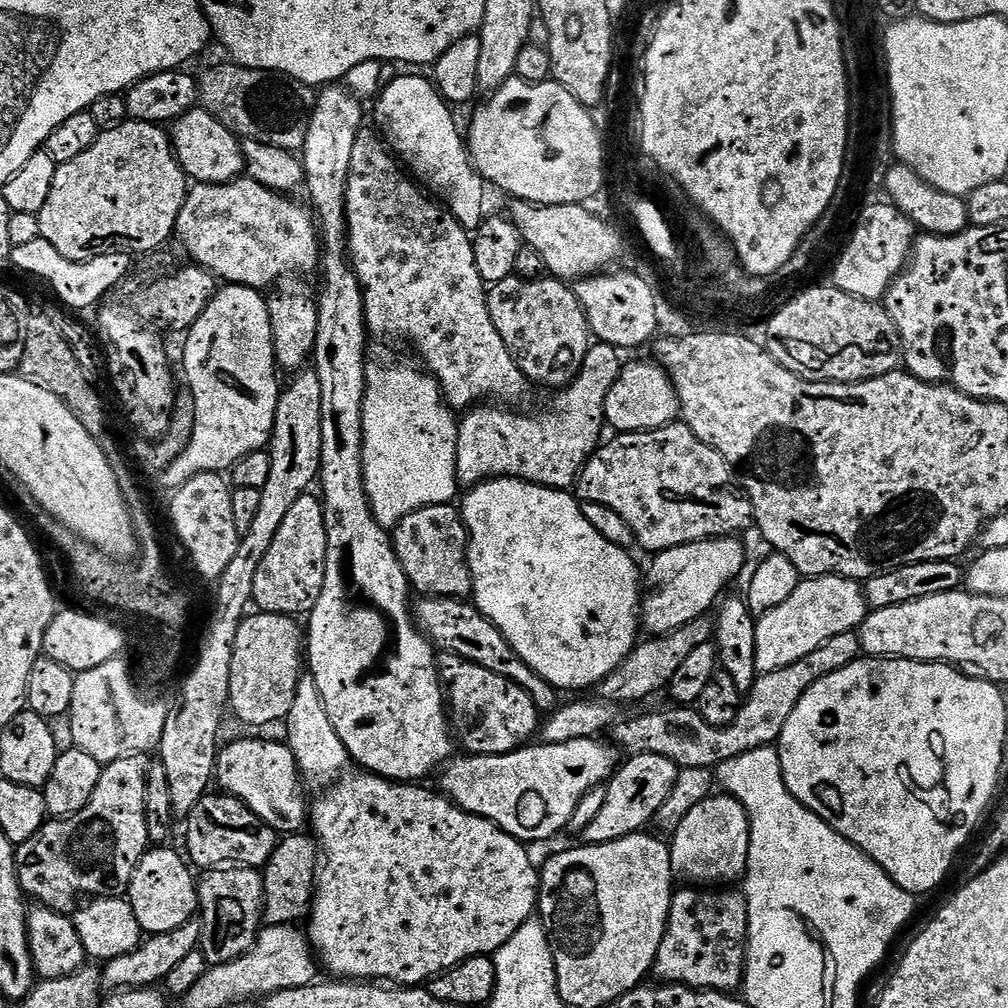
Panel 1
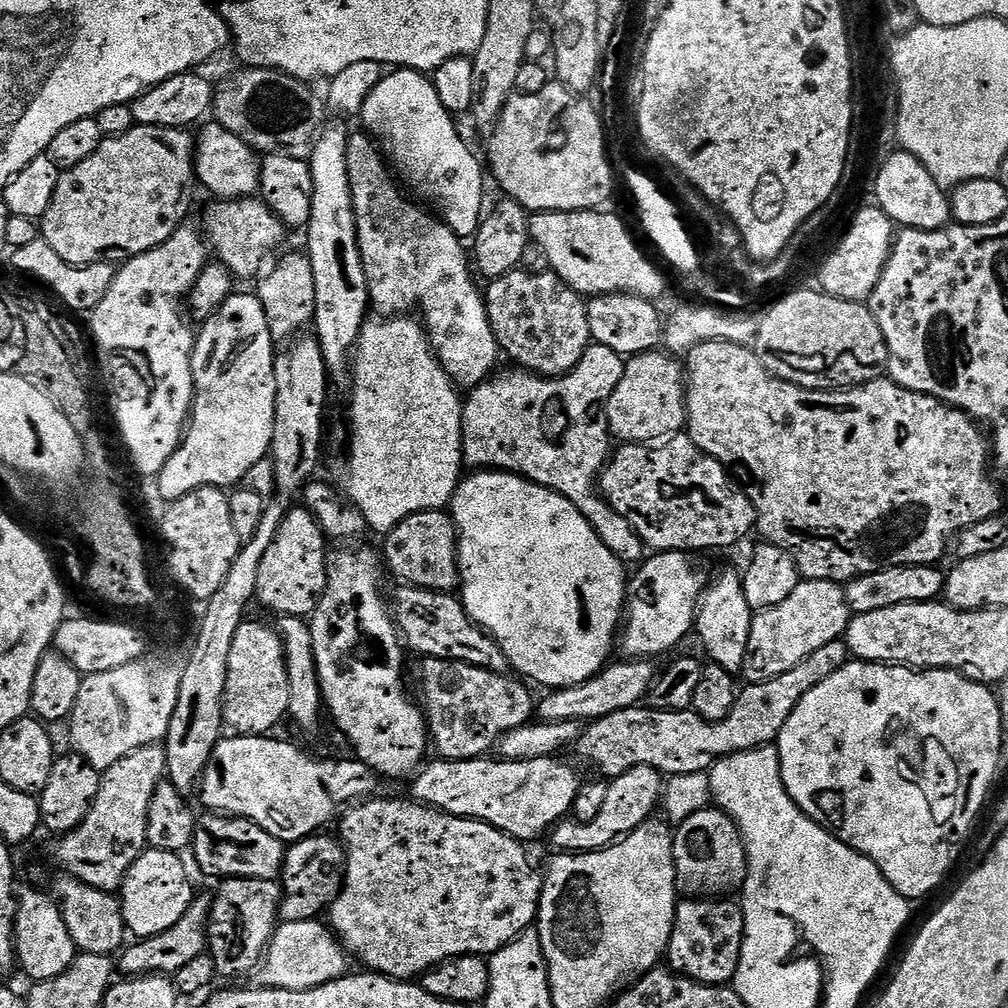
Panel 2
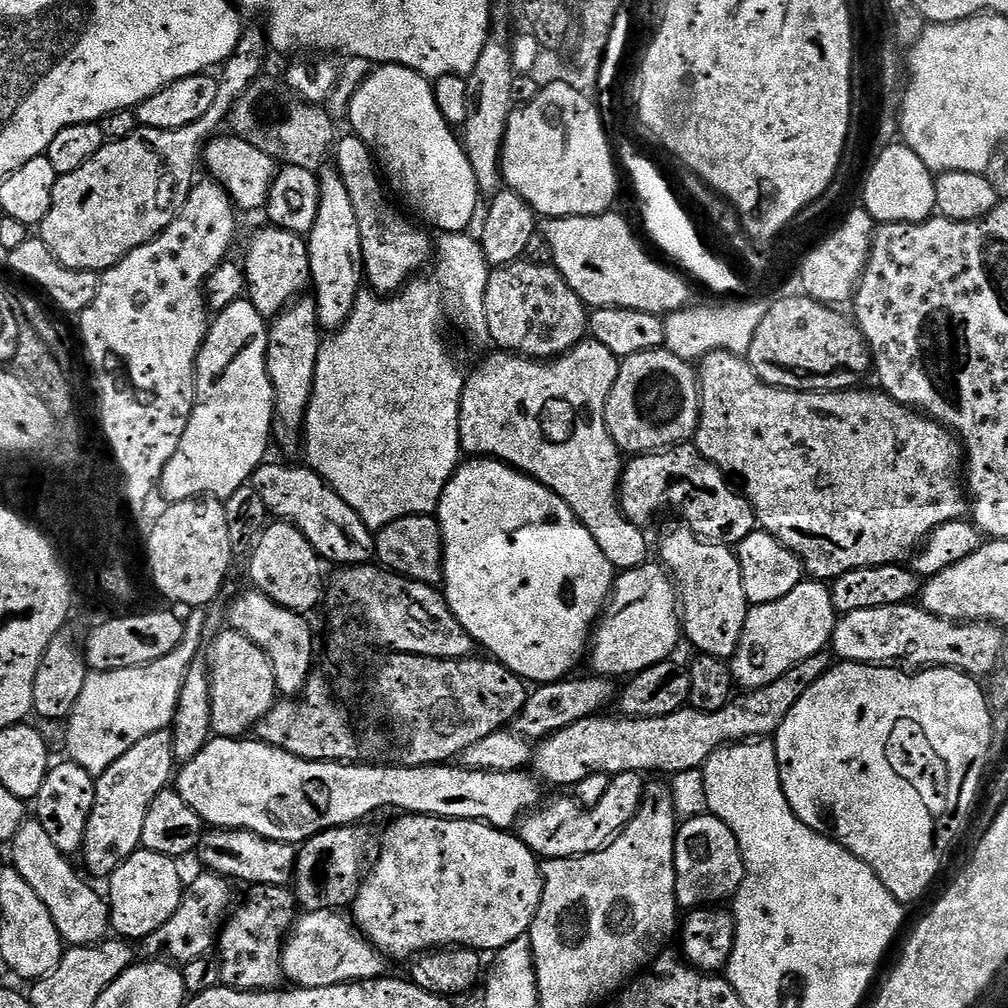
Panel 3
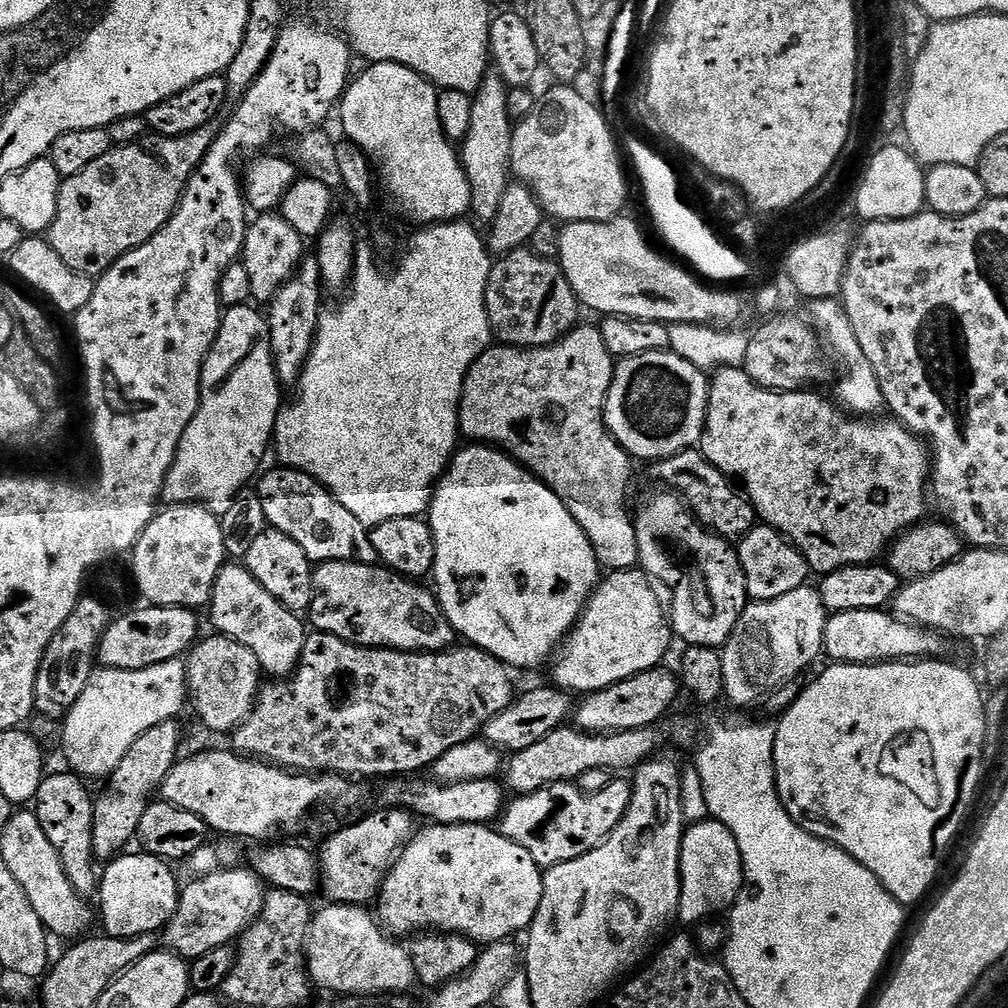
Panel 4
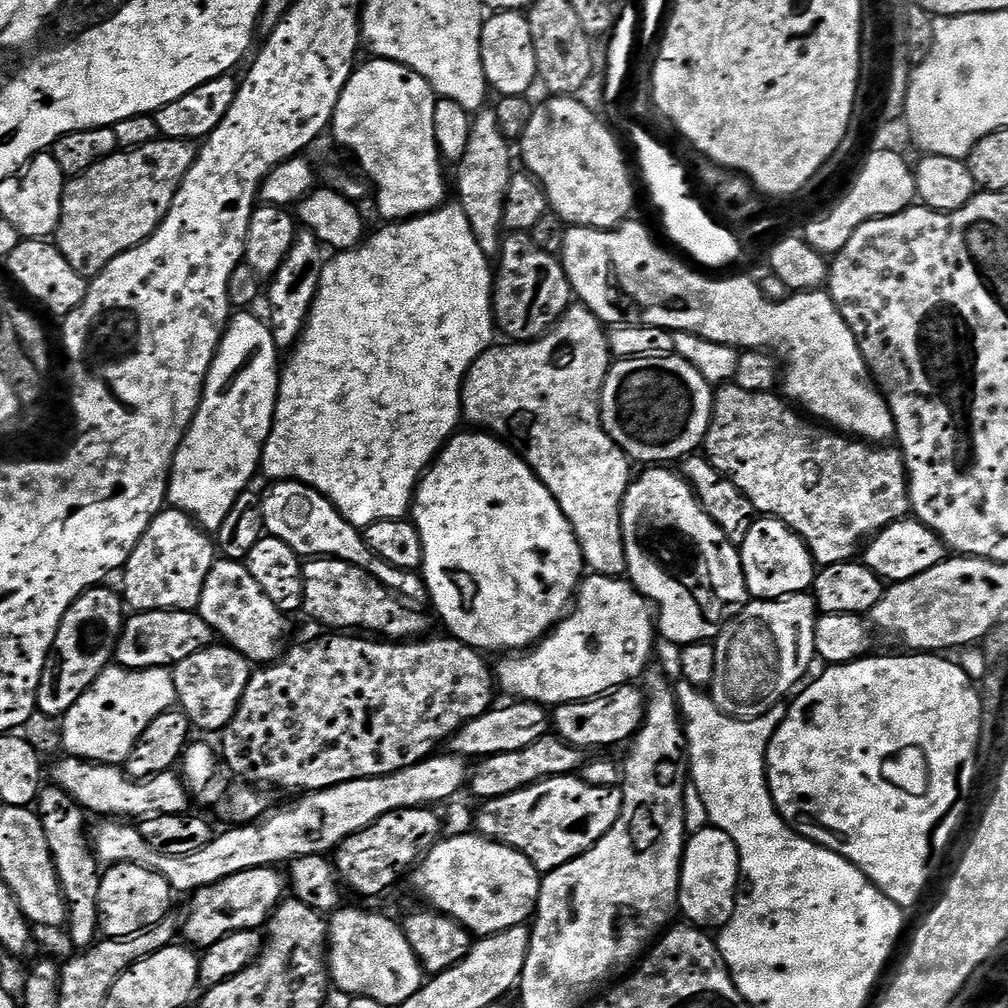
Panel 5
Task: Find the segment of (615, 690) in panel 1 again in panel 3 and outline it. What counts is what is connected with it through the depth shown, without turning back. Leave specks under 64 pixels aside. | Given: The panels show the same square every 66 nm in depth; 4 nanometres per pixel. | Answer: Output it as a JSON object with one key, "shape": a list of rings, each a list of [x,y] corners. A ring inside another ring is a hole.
{"shape":[[[577,675],[575,678],[555,680],[553,684],[541,684],[533,687],[522,710],[512,721],[511,731],[517,732],[519,736],[523,736],[529,742],[539,742],[545,736],[552,736],[566,726],[574,726],[574,722],[578,722],[582,718],[590,718],[607,709],[604,707],[607,706],[608,699],[611,696],[613,699],[614,696],[613,681],[606,676],[587,675]]]}

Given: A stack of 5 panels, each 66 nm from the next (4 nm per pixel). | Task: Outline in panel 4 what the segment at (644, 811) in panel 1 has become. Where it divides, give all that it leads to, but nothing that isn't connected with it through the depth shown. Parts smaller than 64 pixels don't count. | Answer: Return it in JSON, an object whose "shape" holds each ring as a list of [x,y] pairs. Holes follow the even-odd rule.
{"shape":[[[612,778],[597,793],[584,793],[572,782],[548,784],[525,796],[509,799],[499,817],[498,830],[510,842],[522,846],[541,870],[547,870],[599,848],[618,822],[622,822],[631,797],[631,783],[624,778]]]}

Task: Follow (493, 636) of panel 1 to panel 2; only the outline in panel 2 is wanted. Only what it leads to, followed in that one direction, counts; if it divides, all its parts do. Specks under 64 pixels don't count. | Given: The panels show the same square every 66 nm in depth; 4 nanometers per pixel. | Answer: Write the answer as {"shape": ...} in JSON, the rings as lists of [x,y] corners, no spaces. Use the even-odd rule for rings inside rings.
{"shape":[[[400,586],[400,589],[390,596],[390,612],[403,643],[409,649],[412,647],[414,651],[421,652],[421,657],[457,660],[470,666],[489,668],[492,672],[509,671],[508,659],[502,654],[495,640],[466,614],[463,604],[455,595],[432,592],[428,588]]]}

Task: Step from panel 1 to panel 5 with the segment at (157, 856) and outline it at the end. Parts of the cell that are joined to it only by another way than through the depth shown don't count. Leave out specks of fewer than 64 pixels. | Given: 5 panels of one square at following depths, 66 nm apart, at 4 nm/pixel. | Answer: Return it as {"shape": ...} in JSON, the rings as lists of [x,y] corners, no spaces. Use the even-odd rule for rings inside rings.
{"shape":[[[114,864],[103,869],[98,890],[98,910],[100,911],[100,932],[109,940],[125,940],[128,936],[136,936],[140,932],[147,932],[158,922],[162,922],[173,911],[172,888],[154,870],[146,870],[142,866],[133,864]]]}

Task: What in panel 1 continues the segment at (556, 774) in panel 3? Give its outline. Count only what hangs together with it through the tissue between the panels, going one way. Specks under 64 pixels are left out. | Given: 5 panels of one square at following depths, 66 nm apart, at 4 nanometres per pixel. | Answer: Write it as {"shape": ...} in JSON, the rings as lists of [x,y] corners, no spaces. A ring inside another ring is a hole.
{"shape":[[[855,631],[838,634],[830,638],[830,642],[818,646],[818,650],[806,654],[806,658],[798,658],[798,662],[790,662],[790,666],[782,666],[782,670],[757,675],[751,692],[743,697],[737,718],[725,728],[708,725],[695,707],[674,706],[670,712],[644,712],[633,720],[621,719],[614,728],[615,743],[621,749],[624,747],[628,754],[656,754],[668,758],[681,770],[715,769],[730,758],[738,758],[738,754],[775,745],[782,734],[782,726],[786,726],[790,714],[794,714],[794,706],[798,706],[802,694],[806,694],[814,682],[850,666],[861,656],[860,638]]]}

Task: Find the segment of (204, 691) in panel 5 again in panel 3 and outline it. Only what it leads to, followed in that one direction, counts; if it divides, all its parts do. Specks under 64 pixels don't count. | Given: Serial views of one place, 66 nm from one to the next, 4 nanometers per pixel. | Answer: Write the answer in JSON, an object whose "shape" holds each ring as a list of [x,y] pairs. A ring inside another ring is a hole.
{"shape":[[[220,630],[215,636],[208,673],[212,730],[216,736],[240,738],[247,733],[244,732],[247,728],[248,731],[255,729],[256,723],[276,705],[274,670],[270,658],[266,658],[264,651],[246,634]]]}

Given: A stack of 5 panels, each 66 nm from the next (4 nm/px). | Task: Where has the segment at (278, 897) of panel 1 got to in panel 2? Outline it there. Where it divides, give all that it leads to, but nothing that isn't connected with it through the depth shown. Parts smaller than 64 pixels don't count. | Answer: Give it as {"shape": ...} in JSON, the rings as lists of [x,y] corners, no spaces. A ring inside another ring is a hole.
{"shape":[[[325,834],[307,836],[297,840],[295,844],[287,845],[284,854],[284,864],[280,867],[278,883],[282,889],[280,897],[280,920],[283,922],[306,922],[317,919],[321,914],[327,913],[331,904],[336,900],[342,887],[342,869],[344,866],[344,849],[339,839],[332,840]]]}

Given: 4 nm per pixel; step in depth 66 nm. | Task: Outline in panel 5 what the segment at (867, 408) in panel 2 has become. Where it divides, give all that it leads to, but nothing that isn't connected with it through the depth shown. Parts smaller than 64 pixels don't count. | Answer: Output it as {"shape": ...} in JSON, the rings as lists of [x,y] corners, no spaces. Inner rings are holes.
{"shape":[[[734,382],[725,383],[712,401],[712,421],[702,445],[706,458],[727,480],[734,482],[746,498],[750,498],[761,517],[781,520],[794,530],[794,534],[802,537],[817,565],[851,560],[865,541],[895,520],[909,515],[904,458],[895,447],[873,446],[847,434],[825,430],[777,396],[772,392],[742,390]]]}

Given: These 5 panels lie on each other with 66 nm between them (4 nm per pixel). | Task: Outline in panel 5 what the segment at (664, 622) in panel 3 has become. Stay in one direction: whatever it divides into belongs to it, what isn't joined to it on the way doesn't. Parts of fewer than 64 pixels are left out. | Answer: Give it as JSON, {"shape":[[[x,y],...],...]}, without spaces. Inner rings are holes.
{"shape":[[[595,574],[585,575],[580,581],[580,587],[576,590],[576,595],[570,605],[570,611],[561,619],[560,623],[540,641],[531,650],[525,651],[523,654],[508,654],[503,657],[504,660],[500,665],[495,665],[494,680],[502,691],[516,702],[535,702],[545,706],[555,706],[557,704],[568,704],[571,700],[589,700],[595,696],[600,696],[603,692],[614,690],[623,684],[631,684],[639,681],[643,677],[646,669],[649,667],[648,659],[652,656],[652,643],[658,640],[658,629],[654,623],[654,612],[650,607],[644,595],[637,590],[632,581],[619,576],[598,576]]]}

